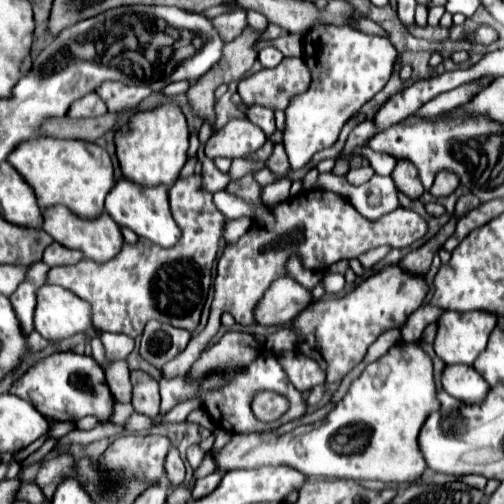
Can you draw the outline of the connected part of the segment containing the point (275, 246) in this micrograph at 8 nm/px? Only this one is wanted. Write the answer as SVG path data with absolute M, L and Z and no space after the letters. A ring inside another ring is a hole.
M254 172L246 174L240 180L234 180L226 186L226 192L242 198L254 206L250 230L234 244L226 244L216 266L214 280L214 302L210 318L220 328L220 318L224 312L234 314L234 320L242 326L254 324L252 310L262 298L266 288L280 276L288 276L286 262L292 254L300 256L306 270L326 270L338 260L358 258L360 254L376 248L406 248L412 242L420 240L428 226L422 216L410 210L394 210L376 222L364 218L354 206L344 200L340 194L328 190L306 190L300 196L284 200L274 206L266 206L261 198L262 186L254 180ZM250 318L250 322L248 322Z

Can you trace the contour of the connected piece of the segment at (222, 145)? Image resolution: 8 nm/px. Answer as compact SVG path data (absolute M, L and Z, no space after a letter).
M234 118L224 128L214 132L206 142L204 154L208 158L244 158L246 154L258 150L266 142L266 134L254 126L248 118Z

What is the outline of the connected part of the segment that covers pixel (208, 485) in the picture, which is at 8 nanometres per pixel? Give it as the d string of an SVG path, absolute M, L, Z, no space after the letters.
M212 472L212 474L208 474L206 478L200 478L198 482L196 482L196 486L194 486L194 492L192 492L192 498L202 498L202 496L208 496L218 484L220 484L220 480L222 480L222 472Z

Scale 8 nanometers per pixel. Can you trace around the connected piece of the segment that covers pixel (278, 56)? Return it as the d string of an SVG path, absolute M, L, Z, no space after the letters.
M268 46L268 48L262 48L260 52L258 52L258 60L260 60L260 64L262 64L262 68L276 68L280 62L282 62L282 52L278 50L278 48L272 48L272 46Z

